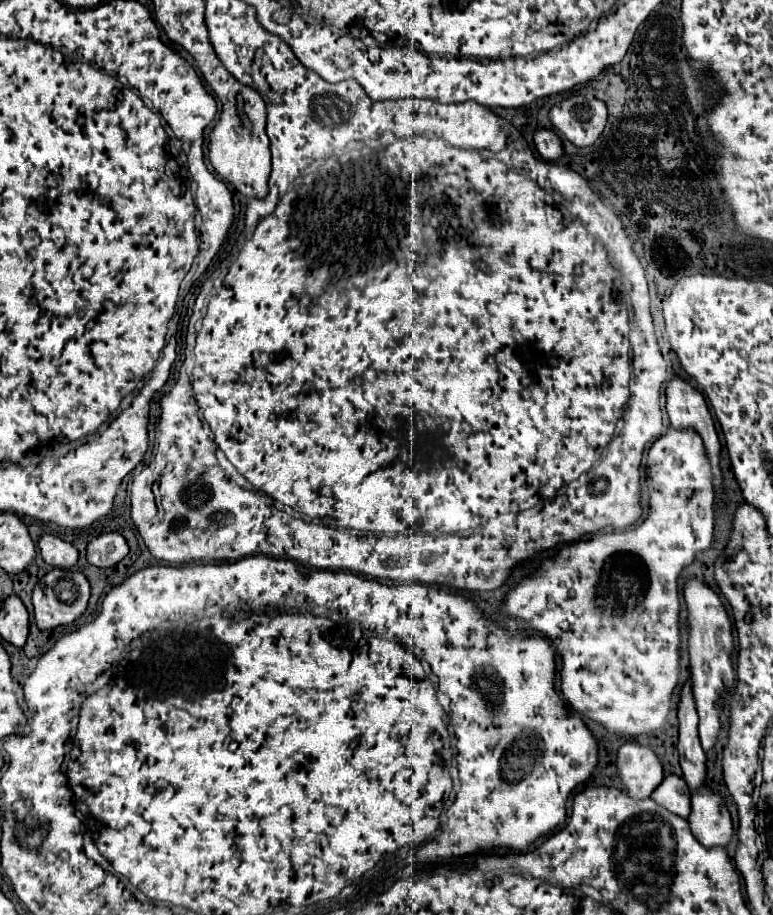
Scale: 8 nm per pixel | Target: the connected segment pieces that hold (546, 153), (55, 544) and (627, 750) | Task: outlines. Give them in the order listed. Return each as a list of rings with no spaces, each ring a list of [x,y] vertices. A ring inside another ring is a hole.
[[[536,130],[534,132],[534,144],[538,154],[548,160],[548,162],[556,162],[564,152],[562,152],[562,142],[560,138],[552,132],[552,130]]]
[[[44,534],[40,538],[38,546],[40,546],[40,554],[42,554],[44,562],[54,566],[54,568],[68,570],[78,562],[78,550],[72,544],[60,540],[58,536]]]
[[[626,742],[618,750],[618,778],[624,784],[624,790],[634,800],[646,800],[664,780],[662,764],[656,754],[634,742]]]

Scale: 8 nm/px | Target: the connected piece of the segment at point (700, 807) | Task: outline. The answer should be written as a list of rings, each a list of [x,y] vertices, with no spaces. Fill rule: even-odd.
[[[708,788],[706,792],[692,796],[692,812],[688,822],[696,840],[706,848],[726,846],[732,840],[732,818],[724,806],[724,800]]]

